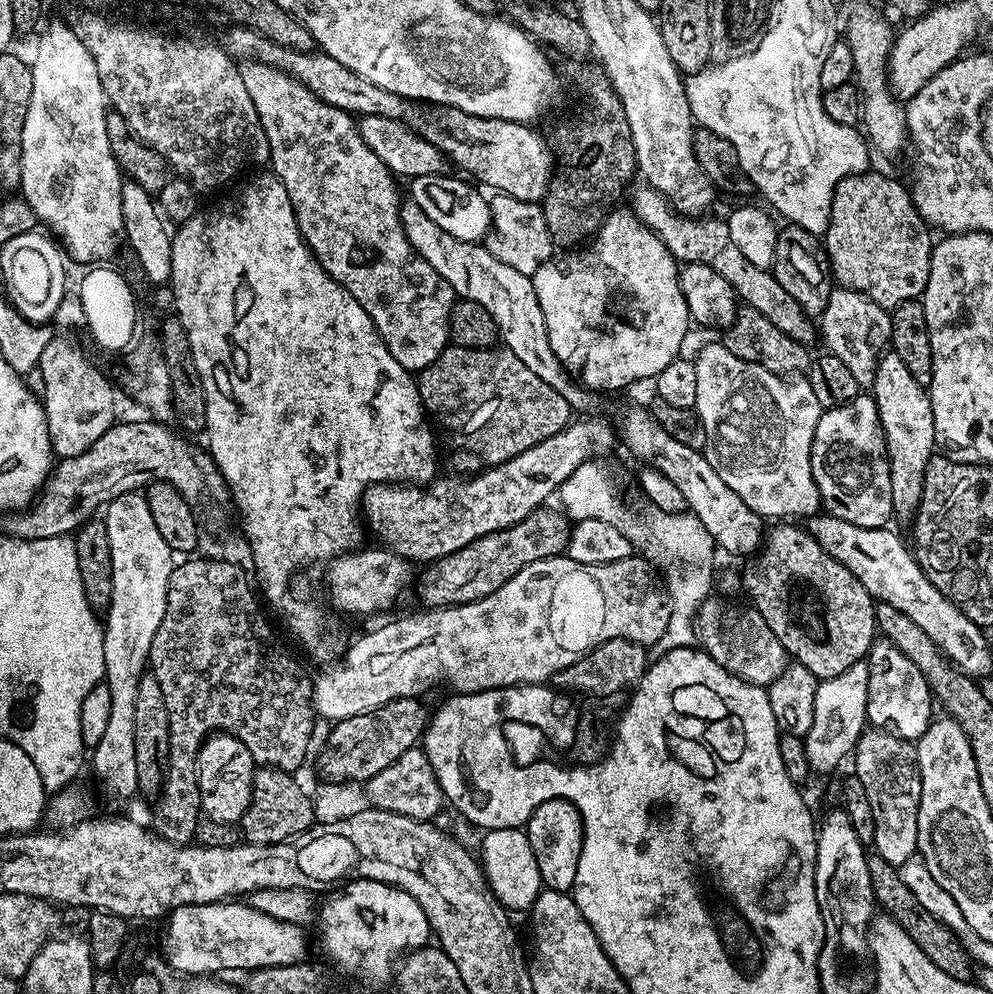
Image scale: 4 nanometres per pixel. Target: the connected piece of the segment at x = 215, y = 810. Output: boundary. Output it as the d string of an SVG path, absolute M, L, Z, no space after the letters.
M216 734L204 741L200 753L196 755L196 785L200 791L200 811L207 819L213 820L214 822L226 822L227 824L239 825L247 817L252 806L254 799L254 787L252 788L252 784L254 785L254 761L250 750L243 742L227 734Z

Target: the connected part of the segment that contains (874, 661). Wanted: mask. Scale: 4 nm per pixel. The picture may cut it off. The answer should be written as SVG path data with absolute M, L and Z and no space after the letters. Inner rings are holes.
M883 638L872 641L866 659L870 670L867 723L873 729L892 733L899 740L919 740L934 719L934 697L926 678L897 646Z

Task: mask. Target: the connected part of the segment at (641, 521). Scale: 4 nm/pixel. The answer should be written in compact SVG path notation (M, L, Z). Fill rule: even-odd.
M589 460L580 465L560 486L558 499L560 498L565 508L563 511L573 521L596 518L600 522L609 523L625 535L632 544L633 551L649 563L659 567L666 566L666 574L663 573L662 580L667 590L670 619L665 633L658 638L658 642L650 646L650 652L653 657L658 657L664 656L670 650L693 647L696 641L693 618L701 602L709 599L710 590L716 582L716 543L706 526L692 513L668 513L651 504L641 513L631 510L621 501L622 496L617 491L618 486L611 474L595 462L597 461Z

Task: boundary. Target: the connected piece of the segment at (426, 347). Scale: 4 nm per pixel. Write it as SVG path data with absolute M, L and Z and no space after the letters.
M244 62L239 65L239 69L242 74L242 82L246 82L246 94L250 94L250 98L254 102L254 110L258 110L258 118L262 122L262 130L270 142L271 171L286 186L286 194L292 203L294 218L298 222L298 230L302 234L304 243L312 251L313 256L319 260L321 266L330 274L330 278L338 281L355 298L358 306L362 306L362 310L366 310L366 314L370 314L370 322L374 322L376 333L380 335L382 342L390 350L390 354L394 354L394 362L398 362L398 366L402 366L410 373L419 374L424 368L434 363L435 359L449 346L448 319L452 313L452 306L456 303L458 297L455 290L451 288L450 283L446 282L445 278L440 277L437 270L434 270L434 267L430 266L429 262L424 261L421 256L417 256L407 240L400 221L402 198L401 195L398 196L396 194L395 182L397 183L397 181L394 179L394 173L364 144L357 121L349 113L342 111L341 108L335 108L326 102L322 102L313 92L306 90L306 86L302 86L302 82L298 82L290 74L286 74L274 66Z

